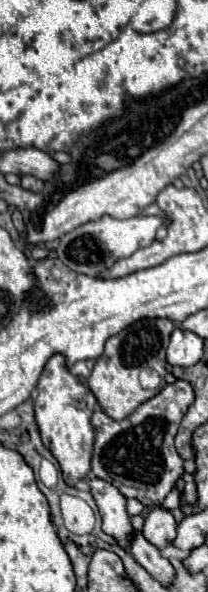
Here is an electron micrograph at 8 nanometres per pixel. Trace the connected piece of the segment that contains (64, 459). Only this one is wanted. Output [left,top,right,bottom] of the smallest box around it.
[35,353,95,485]

